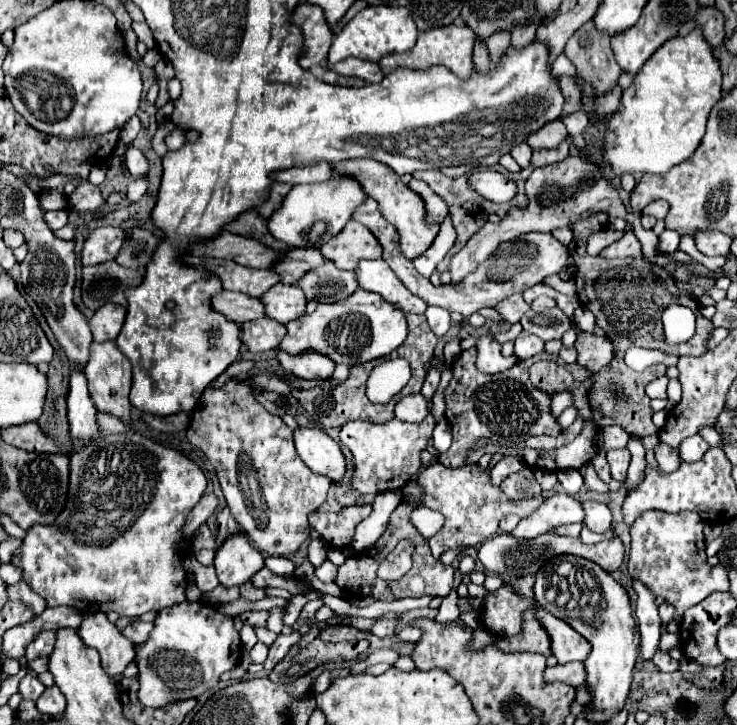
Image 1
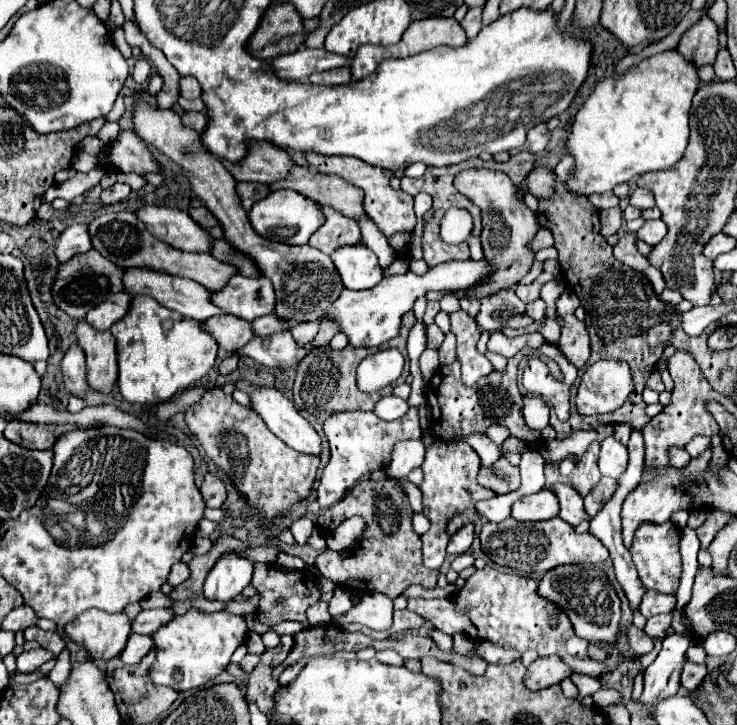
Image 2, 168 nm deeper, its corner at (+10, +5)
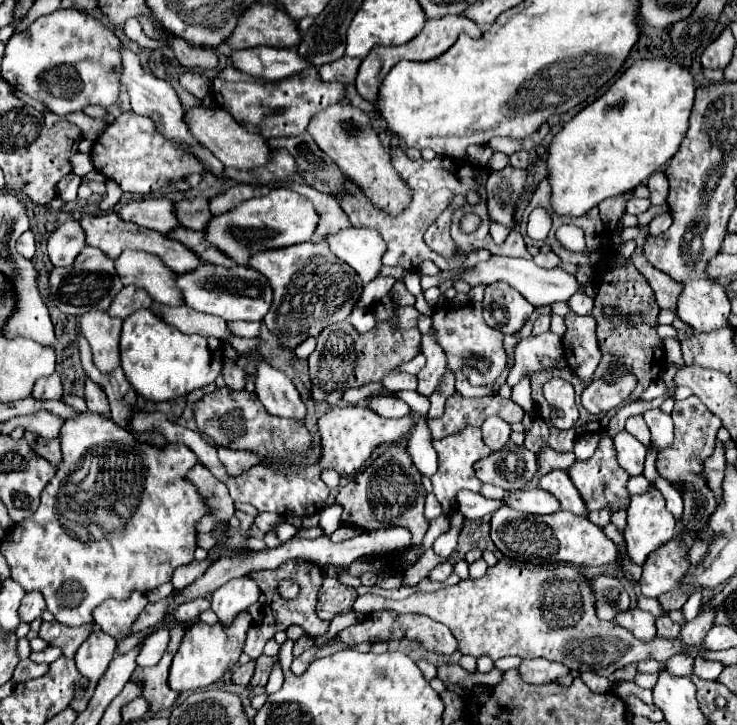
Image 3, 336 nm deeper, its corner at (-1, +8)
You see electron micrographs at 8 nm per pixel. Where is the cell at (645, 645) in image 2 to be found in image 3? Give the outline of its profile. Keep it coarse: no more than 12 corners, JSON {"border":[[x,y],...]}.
{"border":[[639,607],[615,617],[615,623],[641,641],[655,637],[655,617]]}

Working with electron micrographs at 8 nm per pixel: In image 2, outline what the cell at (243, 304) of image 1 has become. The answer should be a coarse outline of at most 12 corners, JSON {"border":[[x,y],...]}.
{"border":[[128,268],[124,288],[194,320],[220,316],[212,290],[188,278]]}

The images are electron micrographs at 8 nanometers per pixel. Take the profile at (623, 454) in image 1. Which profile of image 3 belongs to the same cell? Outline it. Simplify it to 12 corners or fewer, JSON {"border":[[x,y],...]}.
{"border":[[627,431],[615,441],[619,465],[629,475],[643,473],[647,447]]}

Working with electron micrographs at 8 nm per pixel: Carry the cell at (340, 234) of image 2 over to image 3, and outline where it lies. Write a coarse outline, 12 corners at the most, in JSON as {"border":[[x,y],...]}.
{"border":[[305,183],[285,185],[307,197],[319,223],[313,239],[351,227],[337,199]]}

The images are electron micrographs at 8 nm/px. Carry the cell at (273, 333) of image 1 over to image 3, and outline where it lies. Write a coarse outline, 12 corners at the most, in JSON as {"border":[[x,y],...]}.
{"border":[[159,305],[155,313],[181,333],[231,337],[221,317]]}

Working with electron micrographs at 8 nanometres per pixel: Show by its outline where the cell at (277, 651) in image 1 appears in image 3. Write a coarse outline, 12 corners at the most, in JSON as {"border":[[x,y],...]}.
{"border":[[255,661],[233,671],[235,685],[247,685],[253,677]]}

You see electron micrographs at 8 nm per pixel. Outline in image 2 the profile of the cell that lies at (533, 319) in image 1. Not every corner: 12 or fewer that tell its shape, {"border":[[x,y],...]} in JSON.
{"border":[[508,288],[480,300],[482,330],[528,328],[524,302]]}

